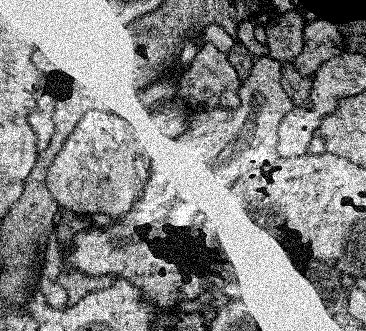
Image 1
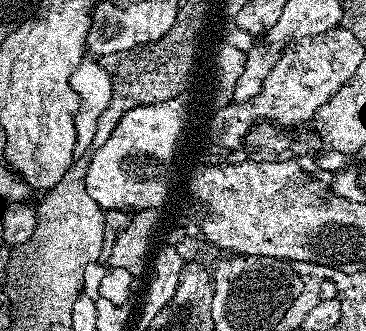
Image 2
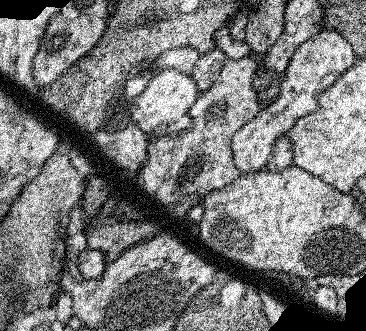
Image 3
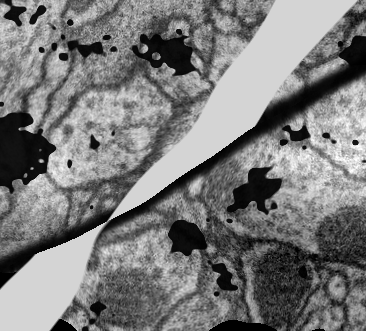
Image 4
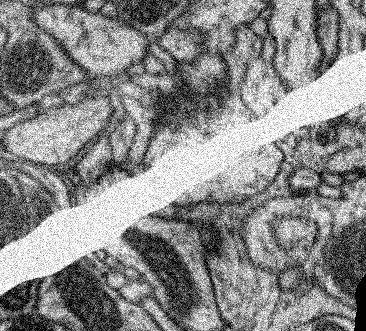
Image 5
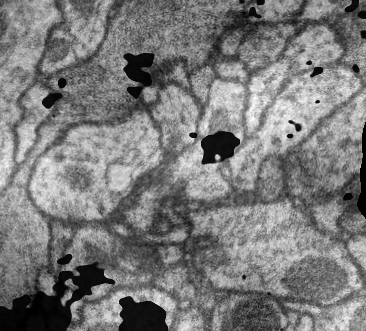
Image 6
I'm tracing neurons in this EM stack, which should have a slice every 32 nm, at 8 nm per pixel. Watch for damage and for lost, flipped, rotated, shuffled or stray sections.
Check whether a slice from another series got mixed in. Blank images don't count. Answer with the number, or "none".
5

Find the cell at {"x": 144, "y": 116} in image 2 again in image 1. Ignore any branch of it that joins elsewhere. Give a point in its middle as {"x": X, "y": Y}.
{"x": 105, "y": 164}

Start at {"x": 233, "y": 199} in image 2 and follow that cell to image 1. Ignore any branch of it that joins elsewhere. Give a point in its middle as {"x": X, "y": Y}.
{"x": 325, "y": 199}

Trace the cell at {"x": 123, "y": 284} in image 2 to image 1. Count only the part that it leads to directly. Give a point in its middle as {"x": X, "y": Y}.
{"x": 58, "y": 298}

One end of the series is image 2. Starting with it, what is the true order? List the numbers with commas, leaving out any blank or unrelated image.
2, 6, 4, 3, 1

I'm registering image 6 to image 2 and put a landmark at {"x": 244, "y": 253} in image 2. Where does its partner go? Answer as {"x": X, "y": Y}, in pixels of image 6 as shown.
{"x": 239, "y": 292}

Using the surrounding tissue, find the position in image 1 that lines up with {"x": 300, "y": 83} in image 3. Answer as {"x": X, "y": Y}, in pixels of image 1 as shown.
{"x": 326, "y": 90}

